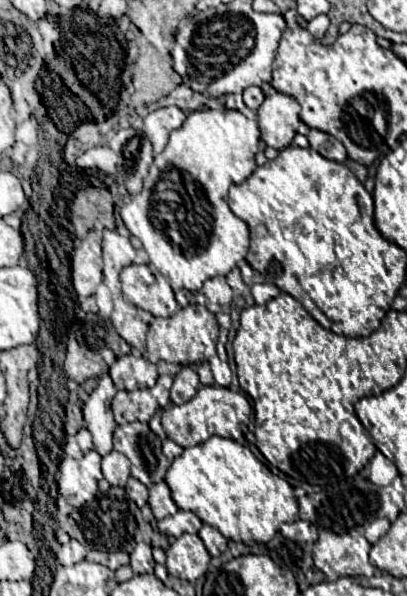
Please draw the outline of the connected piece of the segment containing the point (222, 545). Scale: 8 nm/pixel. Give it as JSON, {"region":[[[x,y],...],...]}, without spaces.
{"region":[[[204,525],[204,527],[198,531],[198,535],[200,535],[200,539],[204,541],[204,545],[206,545],[206,549],[208,549],[208,553],[210,553],[212,557],[218,557],[218,555],[226,549],[226,539],[224,539],[224,535],[222,535],[216,527]]]}

